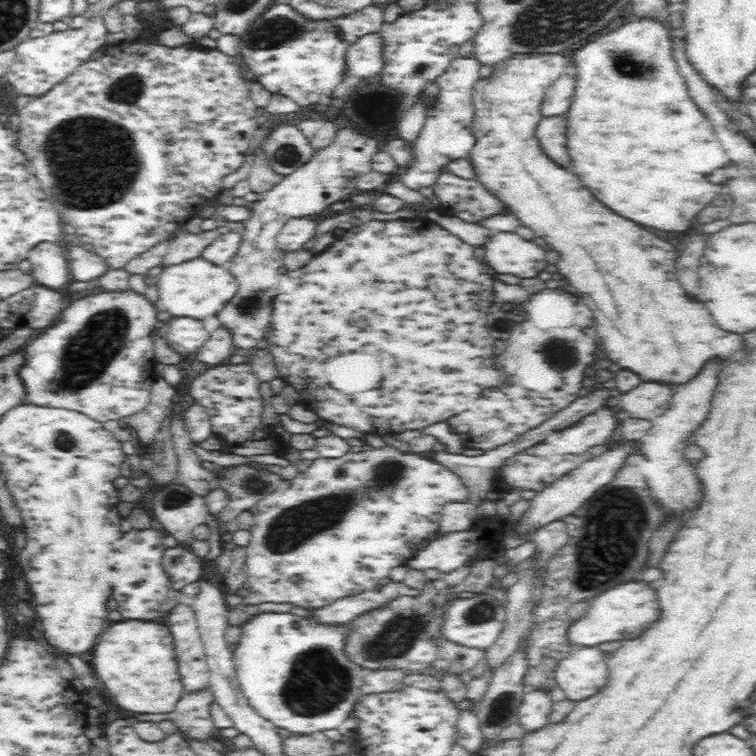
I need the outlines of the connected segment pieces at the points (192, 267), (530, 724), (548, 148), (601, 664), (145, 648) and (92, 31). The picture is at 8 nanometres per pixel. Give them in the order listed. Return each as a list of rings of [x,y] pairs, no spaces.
[[[202,256],[180,264],[164,266],[156,277],[157,308],[168,311],[173,317],[190,317],[196,320],[217,315],[236,294],[238,286],[234,277],[226,266],[217,265]]]
[[[543,690],[525,692],[516,709],[516,722],[524,727],[525,734],[532,734],[549,723],[552,702]]]
[[[560,116],[540,119],[534,127],[534,132],[541,153],[556,166],[570,170],[568,153],[565,152],[564,128],[565,124]]]
[[[572,647],[555,668],[558,687],[568,700],[577,701],[594,694],[606,682],[606,660],[598,648]]]
[[[124,620],[108,626],[92,646],[92,670],[116,706],[130,712],[160,714],[174,710],[184,691],[178,680],[170,631],[154,622]]]
[[[99,18],[88,19],[82,28],[54,31],[50,34],[19,42],[14,48],[16,58],[12,60],[5,75],[20,94],[35,97],[48,92],[56,82],[74,74],[81,63],[90,61],[93,52],[101,51],[106,47],[107,30]]]

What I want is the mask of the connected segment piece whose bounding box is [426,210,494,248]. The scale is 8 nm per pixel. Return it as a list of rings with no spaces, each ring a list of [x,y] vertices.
[[[426,212],[428,218],[432,218],[432,222],[436,222],[440,228],[452,232],[454,236],[458,236],[460,240],[468,242],[474,248],[482,248],[486,246],[486,242],[494,236],[494,230],[482,226],[482,224],[466,224],[454,216],[442,216],[438,212]]]

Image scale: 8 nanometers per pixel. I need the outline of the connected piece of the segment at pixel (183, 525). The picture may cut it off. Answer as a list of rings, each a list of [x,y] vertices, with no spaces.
[[[194,492],[188,494],[187,501],[180,506],[167,507],[160,506],[160,502],[158,502],[158,496],[154,496],[154,516],[156,516],[156,520],[160,522],[160,524],[166,528],[168,531],[178,542],[179,541],[188,541],[189,538],[193,536],[192,528],[198,527],[200,525],[204,525],[208,523],[206,520],[206,516],[209,515],[207,511],[207,506],[203,501],[203,498]]]

